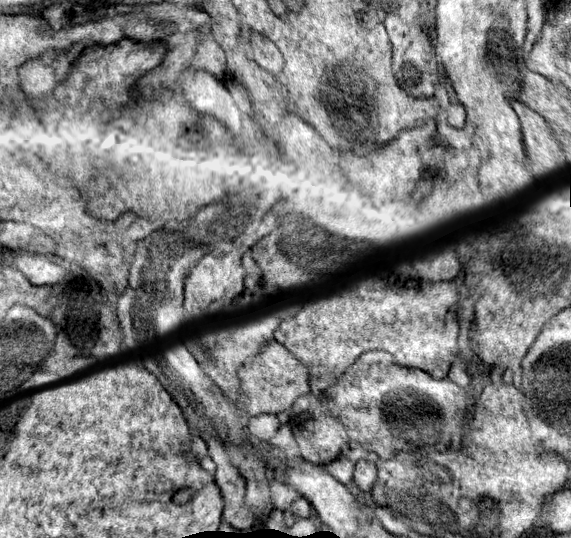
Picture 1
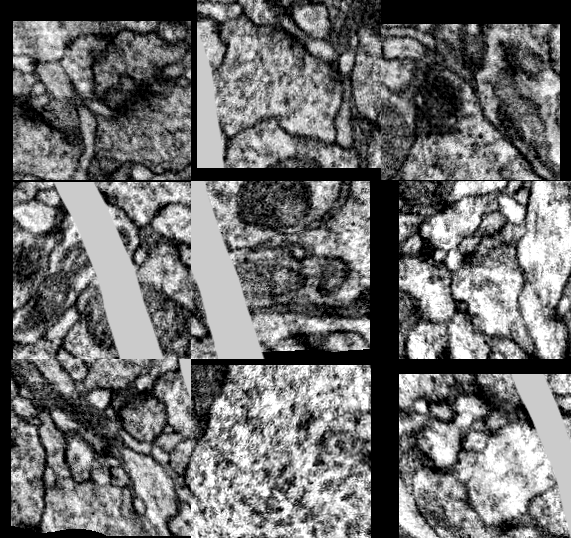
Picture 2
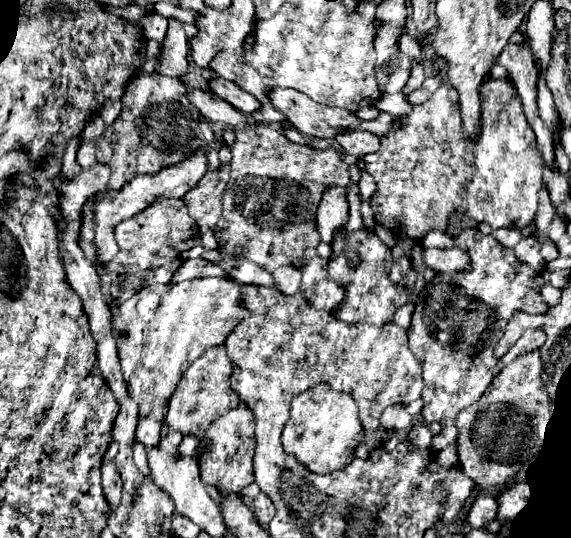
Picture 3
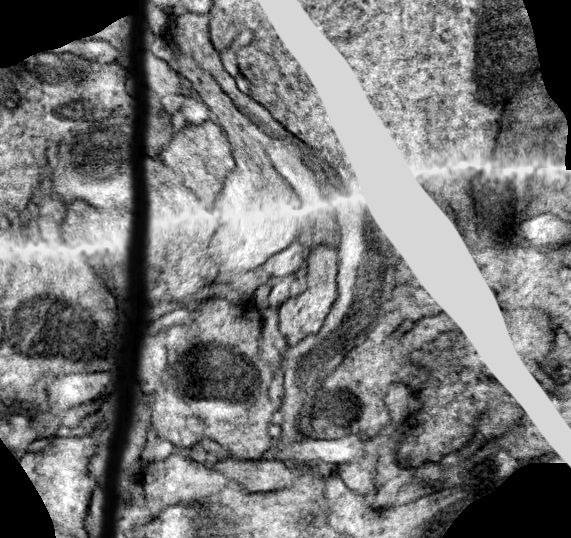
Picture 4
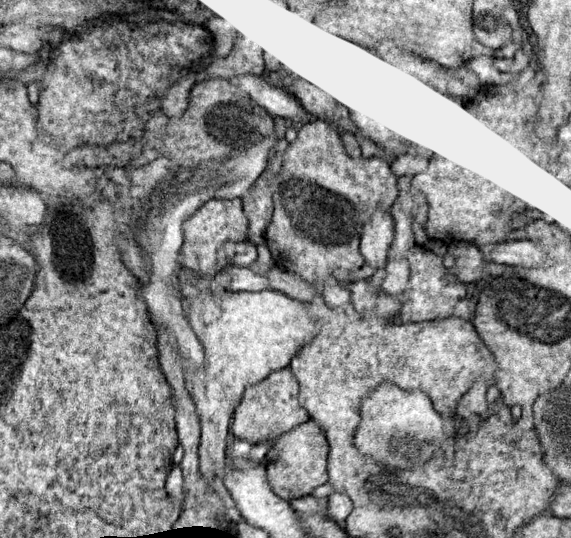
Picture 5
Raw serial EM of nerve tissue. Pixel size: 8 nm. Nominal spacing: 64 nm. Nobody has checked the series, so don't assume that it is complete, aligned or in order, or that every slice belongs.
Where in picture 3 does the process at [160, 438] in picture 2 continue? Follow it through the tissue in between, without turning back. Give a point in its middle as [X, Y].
[363, 525]

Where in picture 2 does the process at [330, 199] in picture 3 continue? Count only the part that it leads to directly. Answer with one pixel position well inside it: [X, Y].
[429, 339]

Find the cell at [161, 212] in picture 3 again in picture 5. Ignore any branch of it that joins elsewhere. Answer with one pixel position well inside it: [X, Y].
[206, 233]

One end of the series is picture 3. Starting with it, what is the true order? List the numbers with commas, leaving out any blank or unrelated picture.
3, 5, 4, 1, 2

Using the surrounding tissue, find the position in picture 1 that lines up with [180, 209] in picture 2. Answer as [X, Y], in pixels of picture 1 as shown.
[311, 134]

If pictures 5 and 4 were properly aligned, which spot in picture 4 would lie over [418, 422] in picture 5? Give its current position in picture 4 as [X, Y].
[98, 183]

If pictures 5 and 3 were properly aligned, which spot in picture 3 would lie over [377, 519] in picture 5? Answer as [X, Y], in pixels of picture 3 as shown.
[297, 526]

